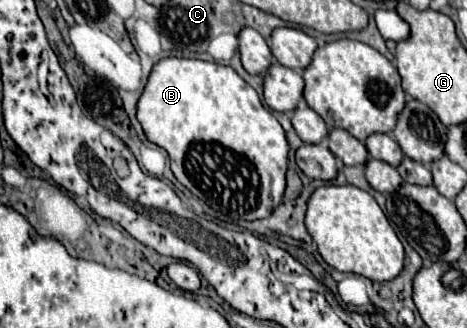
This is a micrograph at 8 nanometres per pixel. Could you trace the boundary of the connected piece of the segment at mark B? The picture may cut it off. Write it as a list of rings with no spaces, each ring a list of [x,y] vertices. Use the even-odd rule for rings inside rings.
[[[161,58],[153,66],[137,102],[137,120],[147,140],[167,150],[175,178],[213,210],[233,220],[257,220],[267,218],[281,204],[289,144],[281,124],[231,66],[195,58]]]

